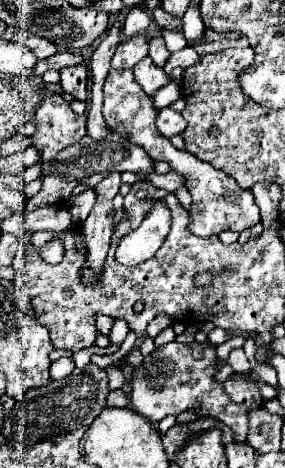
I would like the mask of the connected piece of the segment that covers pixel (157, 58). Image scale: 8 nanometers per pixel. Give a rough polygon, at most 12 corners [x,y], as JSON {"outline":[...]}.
{"outline":[[163,37],[149,41],[149,57],[163,67],[171,53]]}

